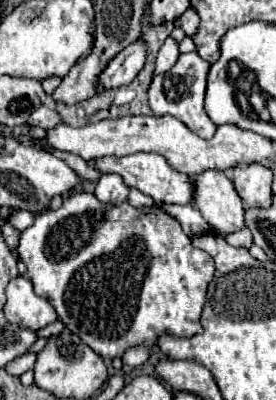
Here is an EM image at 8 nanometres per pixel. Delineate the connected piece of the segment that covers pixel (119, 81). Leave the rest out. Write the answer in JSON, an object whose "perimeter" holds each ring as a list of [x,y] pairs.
{"perimeter":[[[142,40],[132,42],[130,46],[126,46],[122,52],[118,52],[106,66],[106,70],[102,70],[102,74],[98,76],[98,90],[112,90],[112,88],[120,88],[126,86],[134,80],[134,76],[142,70],[146,60],[146,46]]]}

